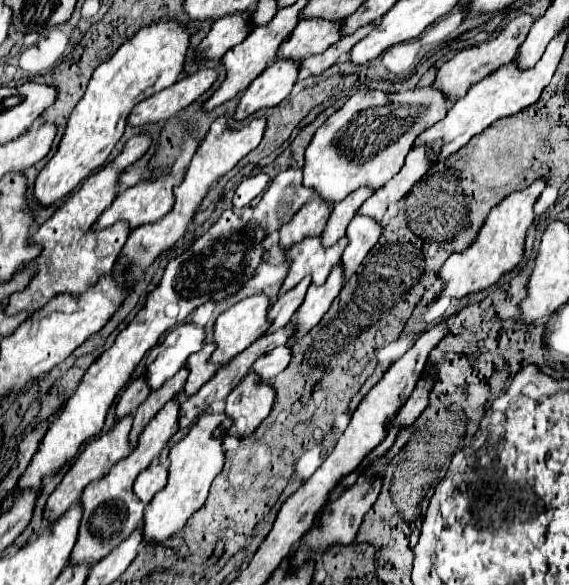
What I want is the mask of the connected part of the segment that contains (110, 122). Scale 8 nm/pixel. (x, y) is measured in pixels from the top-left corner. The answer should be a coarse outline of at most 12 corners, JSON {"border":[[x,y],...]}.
{"border":[[146,26],[94,70],[40,208],[106,164],[136,102],[178,82],[192,32]]}

